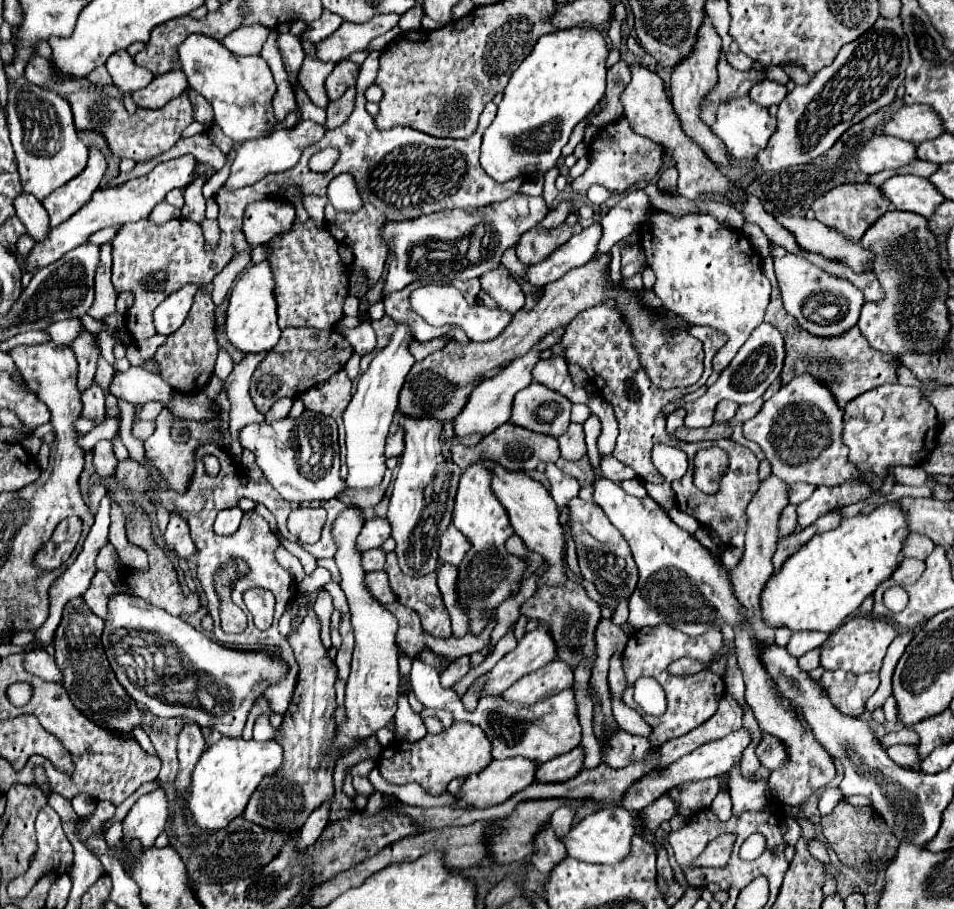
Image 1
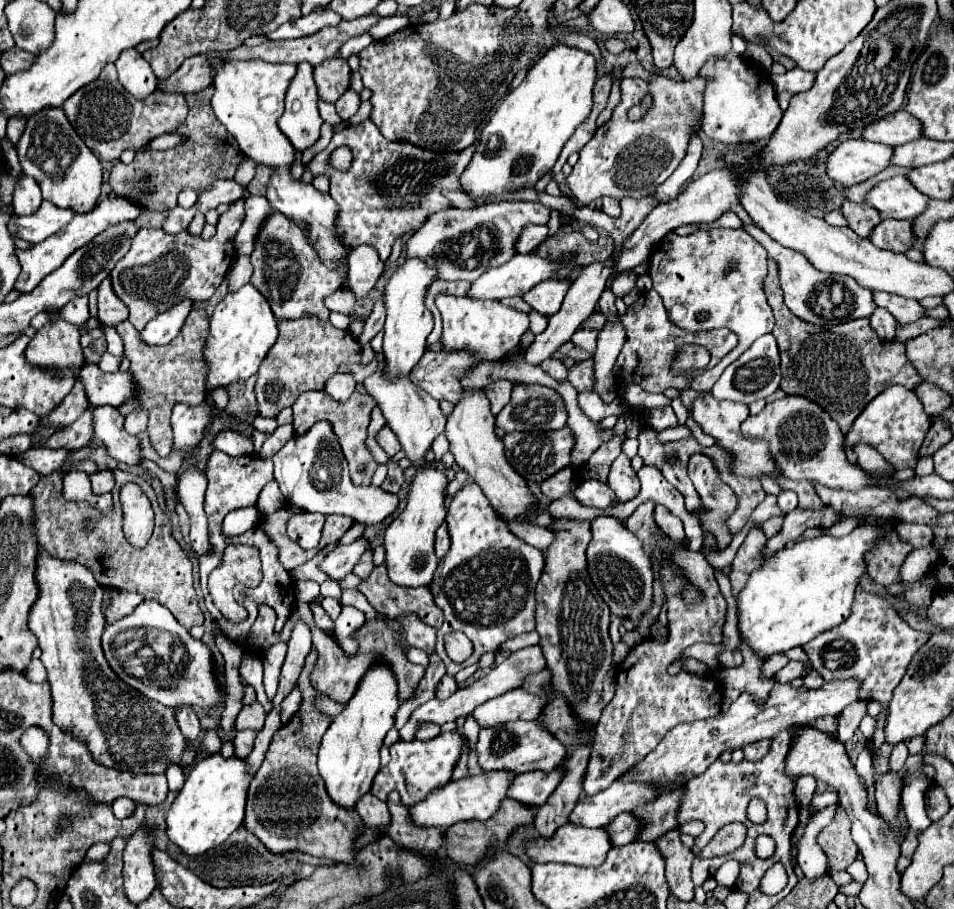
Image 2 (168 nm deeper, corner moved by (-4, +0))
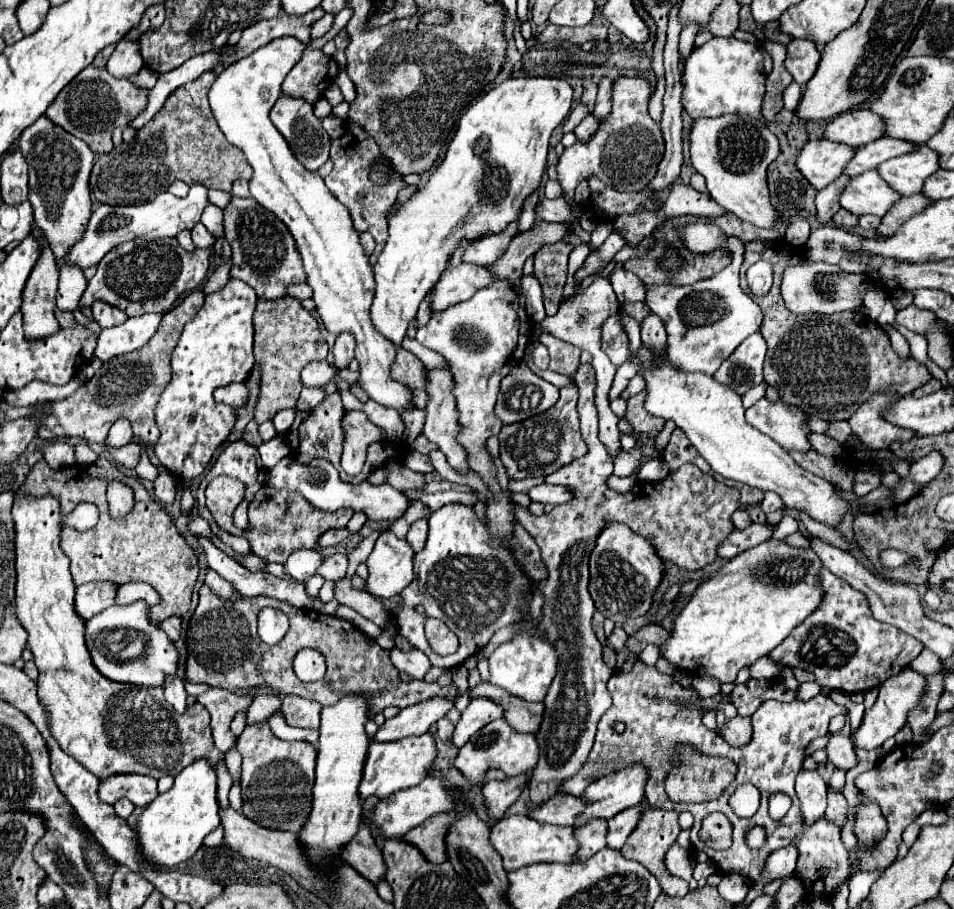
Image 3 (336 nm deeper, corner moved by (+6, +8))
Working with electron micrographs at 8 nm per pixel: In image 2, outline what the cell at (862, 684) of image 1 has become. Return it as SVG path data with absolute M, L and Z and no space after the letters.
M833 680L825 682L817 690L809 688L793 688L789 684L777 684L769 700L763 706L755 706L753 696L743 692L731 706L727 714L719 714L715 718L697 720L689 724L677 724L671 732L665 734L665 738L659 742L659 746L641 760L627 776L625 780L673 780L677 776L699 776L707 770L709 764L713 764L723 752L733 752L737 748L743 748L747 744L773 738L781 730L793 726L793 724L813 724L817 718L823 716L839 716L843 708L859 700L859 680Z

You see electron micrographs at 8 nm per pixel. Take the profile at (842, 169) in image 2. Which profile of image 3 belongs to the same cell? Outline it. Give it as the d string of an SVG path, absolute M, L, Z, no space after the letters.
M821 138L811 140L801 148L795 164L797 170L809 180L809 184L815 190L821 190L839 178L839 174L843 172L845 164L853 158L853 154L855 150L851 146L835 144Z

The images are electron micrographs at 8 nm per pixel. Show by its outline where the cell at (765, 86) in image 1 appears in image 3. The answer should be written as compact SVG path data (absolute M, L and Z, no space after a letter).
M791 40L787 44L785 66L787 66L793 80L799 86L805 86L809 82L809 78L813 78L813 72L817 70L819 60L821 60L821 52L815 48L813 42L809 42L809 40Z

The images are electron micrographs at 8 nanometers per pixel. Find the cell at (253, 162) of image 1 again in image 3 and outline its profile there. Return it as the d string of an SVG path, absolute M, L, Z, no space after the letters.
M193 184L187 198L177 198L169 192L161 192L155 200L137 204L137 206L99 206L85 230L85 236L81 242L77 242L71 252L65 256L67 264L77 264L79 268L97 266L99 260L115 246L127 242L127 240L155 240L155 238L175 238L181 230L191 230L199 218L203 208L207 206L207 188L203 184Z

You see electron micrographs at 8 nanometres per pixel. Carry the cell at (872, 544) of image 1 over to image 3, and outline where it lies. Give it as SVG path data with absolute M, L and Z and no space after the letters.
M767 540L753 546L735 558L727 560L721 570L705 578L681 612L673 618L669 638L659 646L661 658L671 662L681 670L689 670L695 676L711 676L721 684L735 682L737 672L743 666L751 666L761 656L769 654L777 644L781 644L791 630L801 624L819 604L821 604L821 584L819 584L819 556L807 548L793 548L781 540Z

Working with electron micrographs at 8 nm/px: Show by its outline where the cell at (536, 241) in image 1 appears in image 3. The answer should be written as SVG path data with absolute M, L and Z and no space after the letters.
M565 242L543 246L535 254L535 278L543 288L543 304L547 316L557 314L561 304L561 294L567 278L567 260L571 248Z

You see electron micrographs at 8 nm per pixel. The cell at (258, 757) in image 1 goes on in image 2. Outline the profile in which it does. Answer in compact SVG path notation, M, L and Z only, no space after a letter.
M209 754L195 762L185 786L167 812L167 836L189 856L203 854L225 842L243 822L251 778L247 760L237 756L223 758L221 754Z

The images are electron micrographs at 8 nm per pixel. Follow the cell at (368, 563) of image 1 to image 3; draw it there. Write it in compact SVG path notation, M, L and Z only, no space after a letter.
M333 554L329 558L323 560L321 568L319 568L319 576L323 576L325 580L339 580L345 576L345 570L347 570L347 556L345 554Z

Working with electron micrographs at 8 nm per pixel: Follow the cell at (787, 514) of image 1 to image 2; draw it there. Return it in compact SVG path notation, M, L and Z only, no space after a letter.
M779 514L779 516L773 516L773 518L765 520L765 522L763 522L763 532L765 532L769 538L775 536L775 534L779 532L779 528L783 528L783 518L785 518L785 514Z

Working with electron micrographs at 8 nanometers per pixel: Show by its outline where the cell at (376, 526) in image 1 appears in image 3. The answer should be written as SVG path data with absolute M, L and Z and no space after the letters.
M315 548L313 550L297 550L285 560L283 568L285 568L287 576L291 576L293 580L307 582L315 574L315 570L321 566L321 560L323 558Z

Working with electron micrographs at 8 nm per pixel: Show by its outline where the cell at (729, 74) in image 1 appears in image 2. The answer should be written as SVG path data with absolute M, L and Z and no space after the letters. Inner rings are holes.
M655 76L651 82L625 78L621 82L621 102L611 120L597 128L595 136L579 152L579 162L567 178L567 186L577 198L575 204L587 206L591 200L603 196L623 200L627 196L643 198L653 194L653 190L663 184L685 158L693 132L701 130L705 88L707 80L703 80L703 76L697 76L691 82L669 80L663 76ZM645 94L653 96L653 106L643 120L631 122L627 112L631 106L639 104Z

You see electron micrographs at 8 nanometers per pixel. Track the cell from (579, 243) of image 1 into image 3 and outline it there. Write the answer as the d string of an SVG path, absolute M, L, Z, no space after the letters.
M459 264L447 266L441 280L435 284L431 294L431 312L441 312L453 304L469 300L479 288L493 282L491 272L485 266Z

